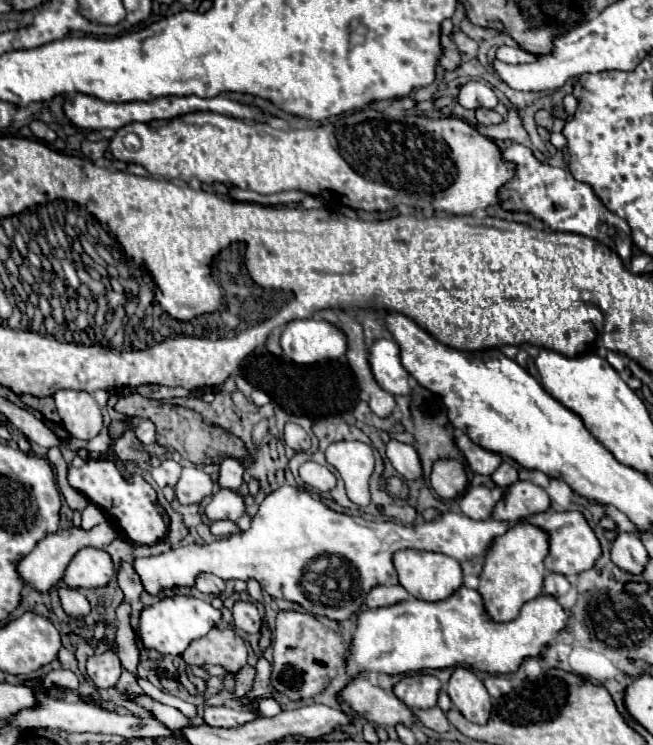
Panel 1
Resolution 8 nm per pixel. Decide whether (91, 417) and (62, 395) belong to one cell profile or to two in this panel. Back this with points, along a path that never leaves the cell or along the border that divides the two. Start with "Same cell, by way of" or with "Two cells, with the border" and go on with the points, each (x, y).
Same cell, by way of (71, 413)

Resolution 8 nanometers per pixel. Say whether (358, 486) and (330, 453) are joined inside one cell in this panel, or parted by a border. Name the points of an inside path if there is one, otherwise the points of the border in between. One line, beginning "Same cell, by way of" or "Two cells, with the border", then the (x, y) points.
Same cell, by way of (347, 472)

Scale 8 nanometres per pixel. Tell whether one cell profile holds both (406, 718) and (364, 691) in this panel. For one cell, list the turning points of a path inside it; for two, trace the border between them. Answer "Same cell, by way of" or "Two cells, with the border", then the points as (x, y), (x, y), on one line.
Same cell, by way of (386, 702)

